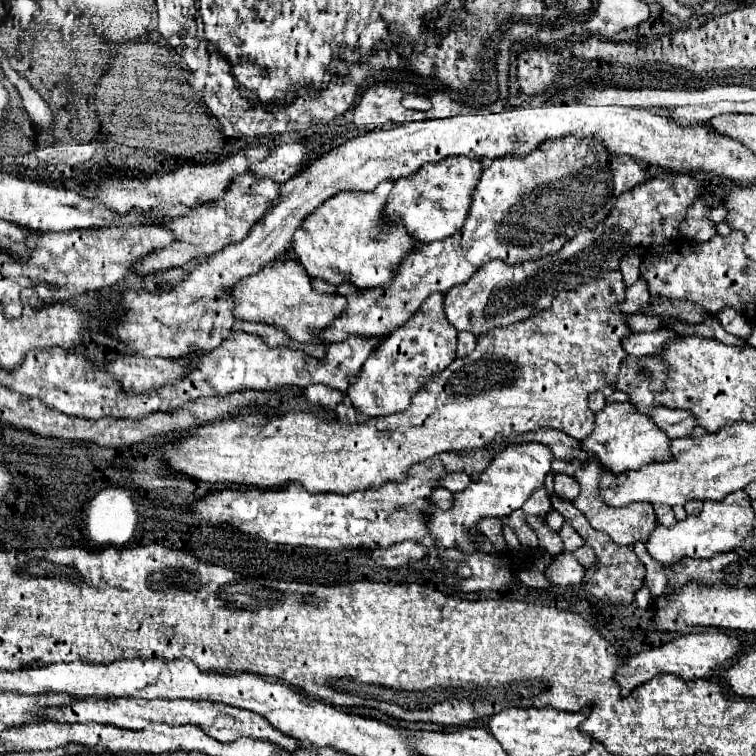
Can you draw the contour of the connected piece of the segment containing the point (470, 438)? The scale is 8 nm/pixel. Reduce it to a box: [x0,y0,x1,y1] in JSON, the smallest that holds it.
[156,270,634,494]

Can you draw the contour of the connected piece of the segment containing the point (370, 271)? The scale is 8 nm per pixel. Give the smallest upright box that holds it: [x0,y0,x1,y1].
[294,180,420,290]

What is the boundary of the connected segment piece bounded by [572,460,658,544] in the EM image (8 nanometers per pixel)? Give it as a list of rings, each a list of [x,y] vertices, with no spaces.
[[[590,460],[586,462],[586,466],[582,466],[582,470],[578,470],[578,474],[574,474],[574,478],[580,484],[580,494],[578,498],[574,498],[574,506],[588,518],[590,526],[594,530],[600,530],[604,534],[608,534],[614,542],[620,544],[634,544],[634,542],[648,542],[650,534],[656,530],[658,526],[658,518],[654,512],[652,504],[638,504],[638,506],[626,506],[622,510],[614,510],[610,506],[606,506],[600,498],[598,498],[598,462]]]

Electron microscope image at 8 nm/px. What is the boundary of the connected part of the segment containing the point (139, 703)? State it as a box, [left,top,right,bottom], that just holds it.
[46,698,300,750]

